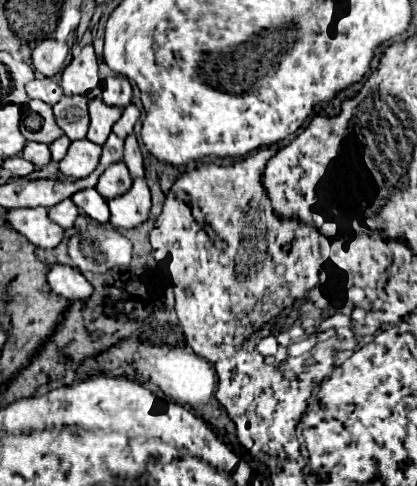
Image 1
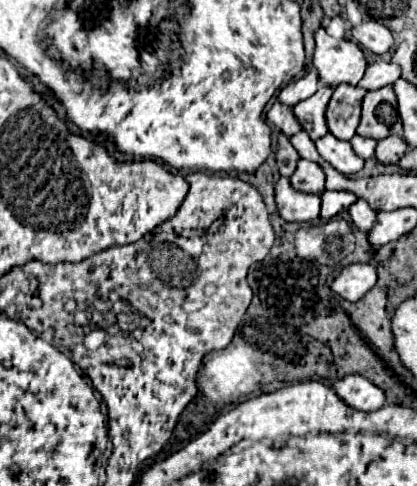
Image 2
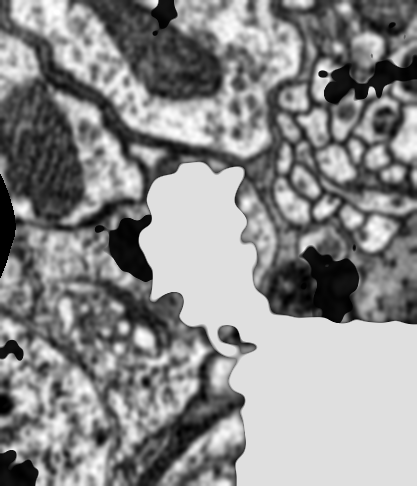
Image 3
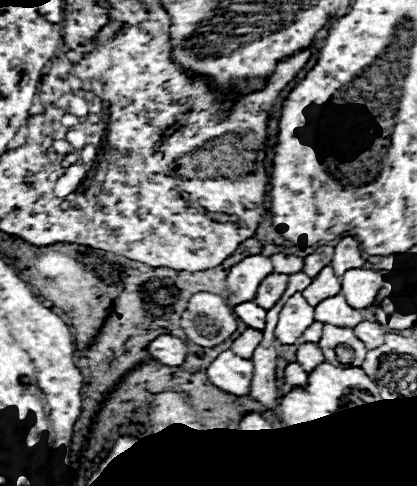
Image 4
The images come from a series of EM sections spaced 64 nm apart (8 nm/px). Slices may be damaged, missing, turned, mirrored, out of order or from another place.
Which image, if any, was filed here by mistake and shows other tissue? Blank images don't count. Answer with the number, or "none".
none

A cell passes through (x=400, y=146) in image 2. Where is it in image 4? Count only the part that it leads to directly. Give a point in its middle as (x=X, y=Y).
(x=308, y=357)

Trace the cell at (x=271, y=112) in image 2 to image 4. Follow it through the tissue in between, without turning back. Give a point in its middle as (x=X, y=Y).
(x=314, y=263)

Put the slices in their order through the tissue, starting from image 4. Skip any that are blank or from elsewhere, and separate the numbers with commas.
4, 3, 1, 2

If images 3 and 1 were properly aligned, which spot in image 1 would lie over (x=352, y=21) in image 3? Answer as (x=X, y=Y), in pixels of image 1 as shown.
(x=66, y=32)

